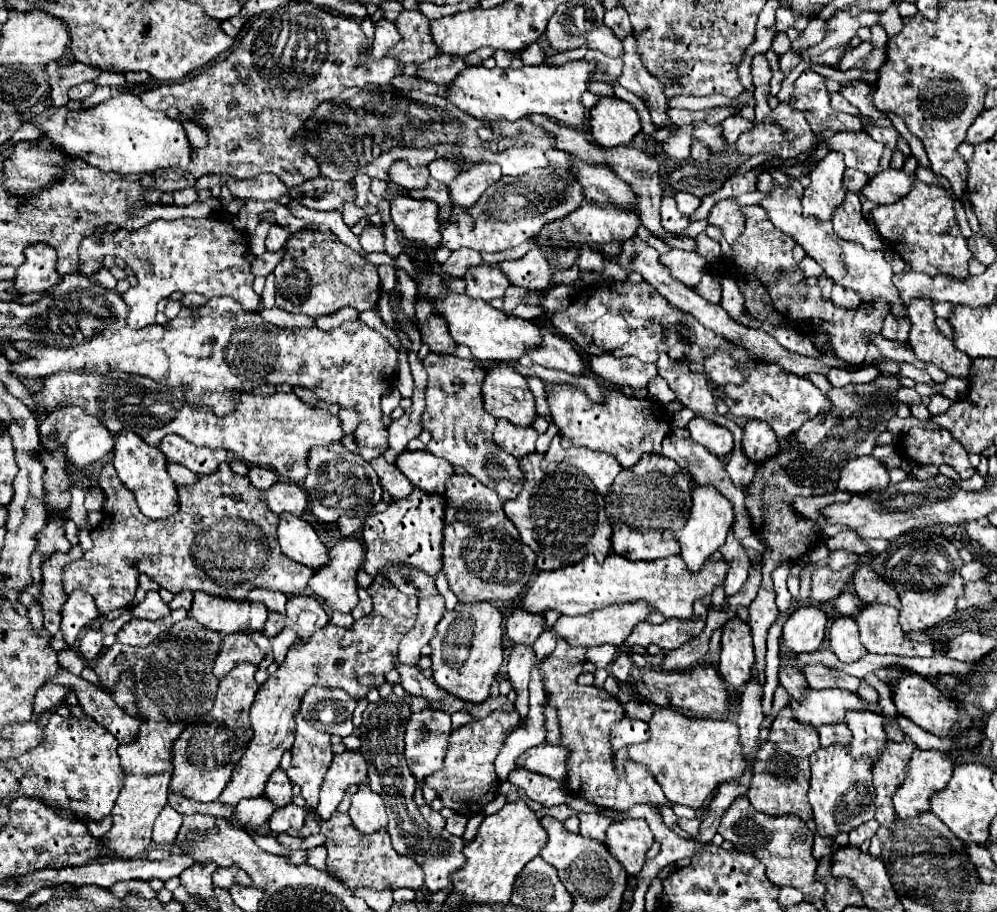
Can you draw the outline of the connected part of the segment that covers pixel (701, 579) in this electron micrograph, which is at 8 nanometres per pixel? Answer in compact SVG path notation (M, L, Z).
M612 553L602 565L596 563L592 555L588 555L576 565L568 565L556 571L540 571L528 593L522 597L522 607L532 613L554 609L562 615L584 615L614 603L648 601L648 605L652 605L654 611L662 613L666 619L688 619L692 615L692 603L698 597L712 593L712 589L724 581L726 573L728 563L716 563L712 559L704 563L700 573L688 573L688 567L680 555L656 561L628 561Z

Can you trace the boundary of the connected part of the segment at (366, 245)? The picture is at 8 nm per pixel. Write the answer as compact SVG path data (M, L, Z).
M368 225L360 235L360 245L364 251L384 251L384 233L382 229Z

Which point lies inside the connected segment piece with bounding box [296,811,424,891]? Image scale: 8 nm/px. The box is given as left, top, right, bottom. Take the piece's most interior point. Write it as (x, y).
(356, 860)

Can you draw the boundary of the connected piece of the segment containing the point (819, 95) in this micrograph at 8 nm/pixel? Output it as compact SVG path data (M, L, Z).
M804 71L796 83L794 83L794 91L790 95L790 105L794 109L800 109L810 125L810 129L820 135L824 131L864 131L862 129L862 121L858 117L834 111L830 107L830 99L824 87L824 77L820 77L818 73Z

